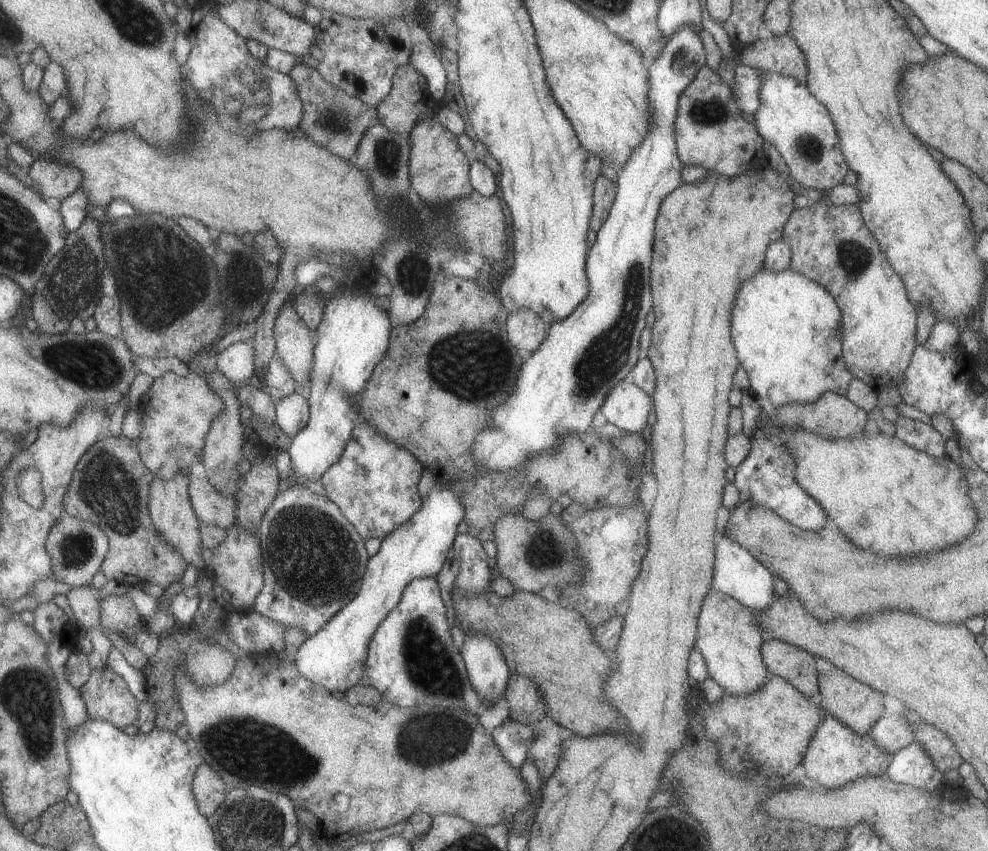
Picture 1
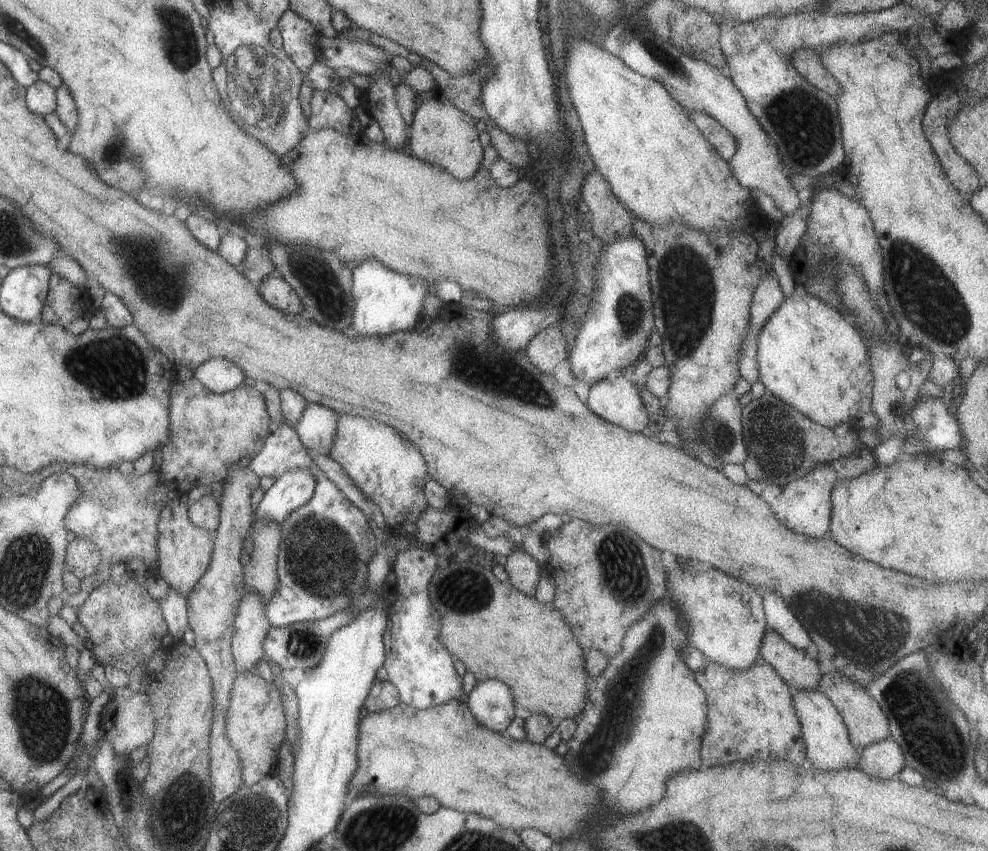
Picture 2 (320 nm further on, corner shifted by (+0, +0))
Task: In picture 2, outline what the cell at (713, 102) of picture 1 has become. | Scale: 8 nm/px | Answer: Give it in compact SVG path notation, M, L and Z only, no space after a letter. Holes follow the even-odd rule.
M690 111L689 118L701 131L705 140L713 147L727 162L737 150L736 140L715 120L703 111Z

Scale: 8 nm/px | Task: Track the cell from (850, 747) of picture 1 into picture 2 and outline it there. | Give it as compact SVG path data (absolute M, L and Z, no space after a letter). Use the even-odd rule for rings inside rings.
M819 690L792 691L794 712L800 722L800 733L806 756L812 766L824 771L852 769L858 766L860 750L850 743L848 730L833 703Z

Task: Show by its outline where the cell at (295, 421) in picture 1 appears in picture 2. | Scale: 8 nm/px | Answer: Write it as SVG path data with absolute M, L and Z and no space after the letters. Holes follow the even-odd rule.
M307 403L294 429L308 451L329 456L337 430L338 415L324 406Z

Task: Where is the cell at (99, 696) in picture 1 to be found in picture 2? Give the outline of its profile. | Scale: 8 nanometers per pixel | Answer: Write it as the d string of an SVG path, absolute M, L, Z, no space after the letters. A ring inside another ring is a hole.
M114 687L113 694L102 708L99 726L117 755L126 757L134 748L145 748L155 734L154 714L146 693L131 691L126 687Z

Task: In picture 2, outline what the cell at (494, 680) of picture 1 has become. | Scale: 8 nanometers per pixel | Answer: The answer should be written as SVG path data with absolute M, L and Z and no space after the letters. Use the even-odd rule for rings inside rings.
M500 680L477 682L464 700L475 720L494 733L501 734L513 720L514 700Z

